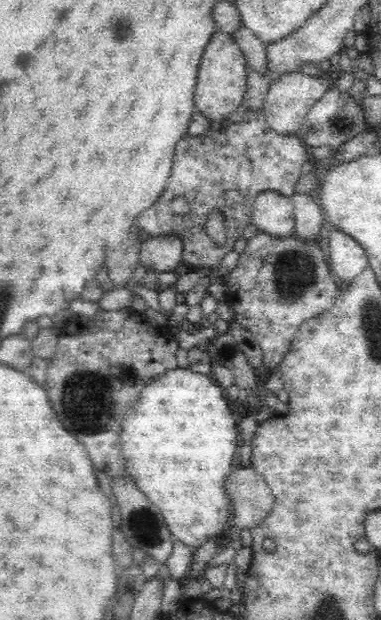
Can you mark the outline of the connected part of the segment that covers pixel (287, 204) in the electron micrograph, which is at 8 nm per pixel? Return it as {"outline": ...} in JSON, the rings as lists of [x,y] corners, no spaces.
{"outline":[[[263,192],[254,200],[252,206],[252,224],[255,224],[261,233],[267,233],[273,238],[289,240],[295,234],[295,213],[293,198],[277,192]]]}

